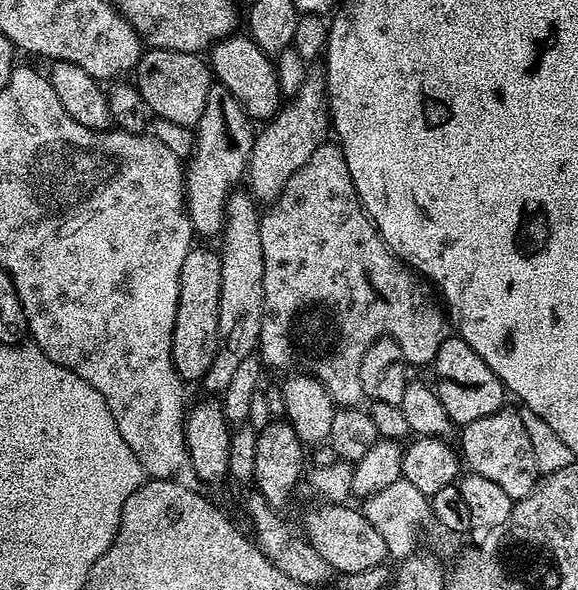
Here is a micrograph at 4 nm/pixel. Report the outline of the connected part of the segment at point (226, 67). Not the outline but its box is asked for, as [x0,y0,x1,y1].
[210,36,282,120]

